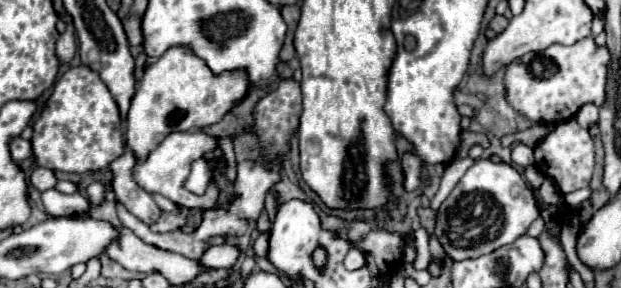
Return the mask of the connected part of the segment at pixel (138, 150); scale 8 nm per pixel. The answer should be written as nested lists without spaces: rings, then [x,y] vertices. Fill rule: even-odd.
[[[169,48],[159,60],[145,68],[145,74],[137,86],[127,116],[127,146],[139,160],[143,160],[171,132],[201,130],[207,124],[219,122],[239,100],[245,98],[249,84],[249,76],[243,70],[213,74],[205,60],[197,58],[189,48]]]

